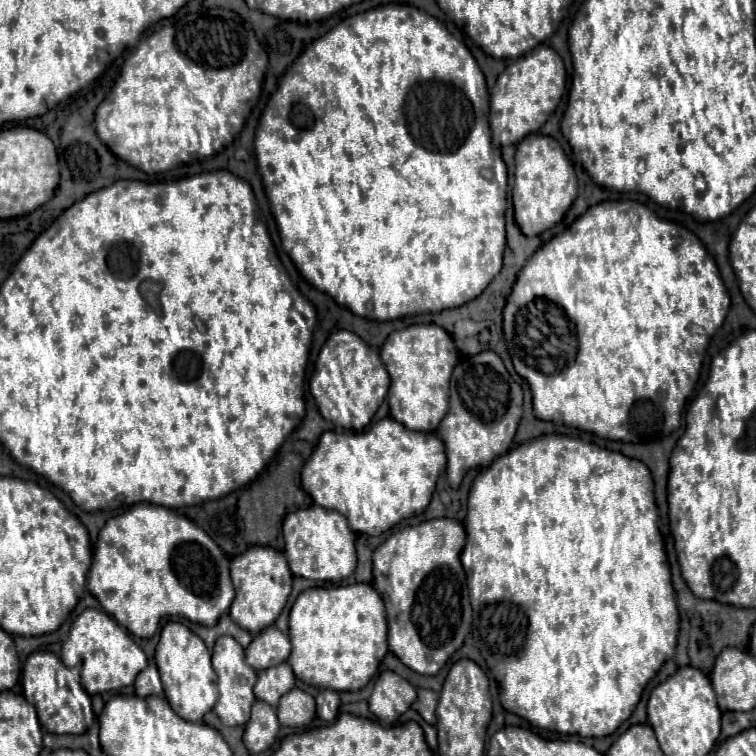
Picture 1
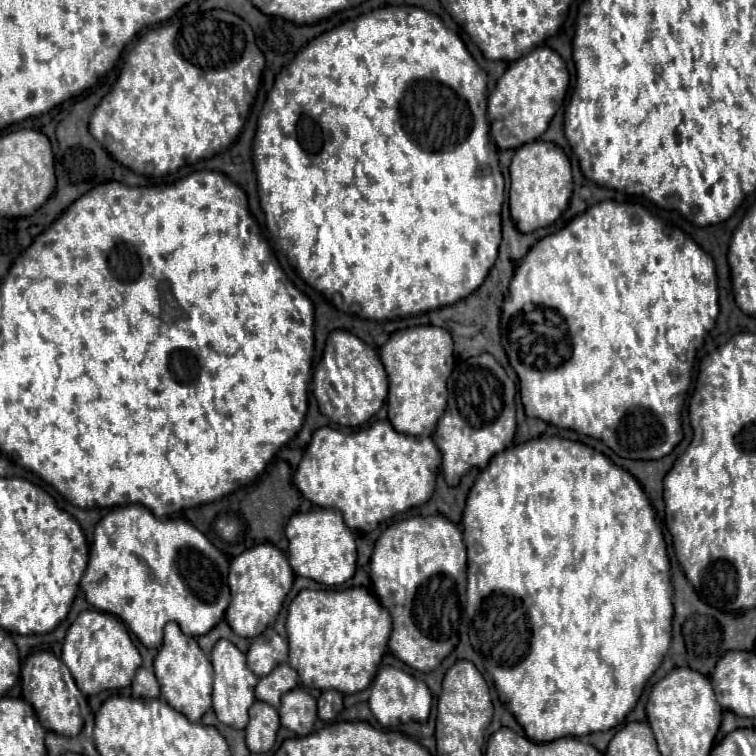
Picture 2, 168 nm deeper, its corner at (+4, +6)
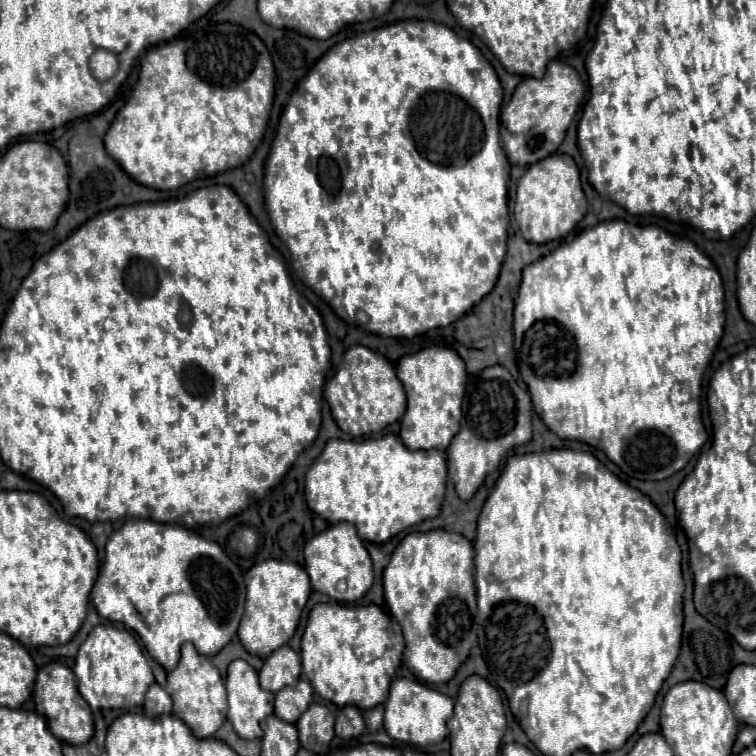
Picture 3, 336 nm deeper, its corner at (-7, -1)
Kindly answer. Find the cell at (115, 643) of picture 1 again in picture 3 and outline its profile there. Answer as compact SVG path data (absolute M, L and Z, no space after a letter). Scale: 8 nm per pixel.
M99 624L89 632L87 640L77 652L73 672L77 676L78 690L92 710L139 706L147 688L155 682L133 634L111 624Z

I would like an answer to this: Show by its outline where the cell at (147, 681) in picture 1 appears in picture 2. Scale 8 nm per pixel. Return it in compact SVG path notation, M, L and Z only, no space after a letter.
M140 667L132 681L132 695L138 699L154 699L160 697L160 687L152 669Z

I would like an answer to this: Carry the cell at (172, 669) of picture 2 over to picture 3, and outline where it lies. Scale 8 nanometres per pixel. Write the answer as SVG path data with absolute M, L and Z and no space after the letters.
M183 644L181 660L175 670L167 674L167 694L173 700L173 714L179 716L199 738L213 736L227 716L227 692L219 670L211 660L195 650L193 644Z

